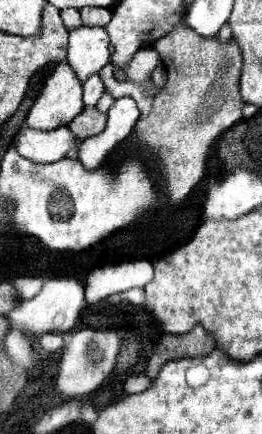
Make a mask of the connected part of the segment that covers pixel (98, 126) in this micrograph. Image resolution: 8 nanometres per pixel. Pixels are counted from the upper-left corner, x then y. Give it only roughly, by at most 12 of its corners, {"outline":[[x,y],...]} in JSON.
{"outline":[[85,108],[71,124],[71,132],[85,140],[105,130],[107,114]]}

